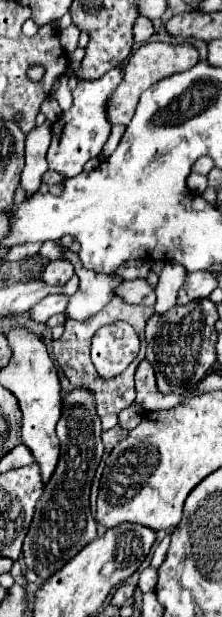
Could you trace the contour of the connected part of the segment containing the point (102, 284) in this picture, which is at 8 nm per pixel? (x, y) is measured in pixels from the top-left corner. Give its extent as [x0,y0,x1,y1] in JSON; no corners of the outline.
[62,247,124,319]

